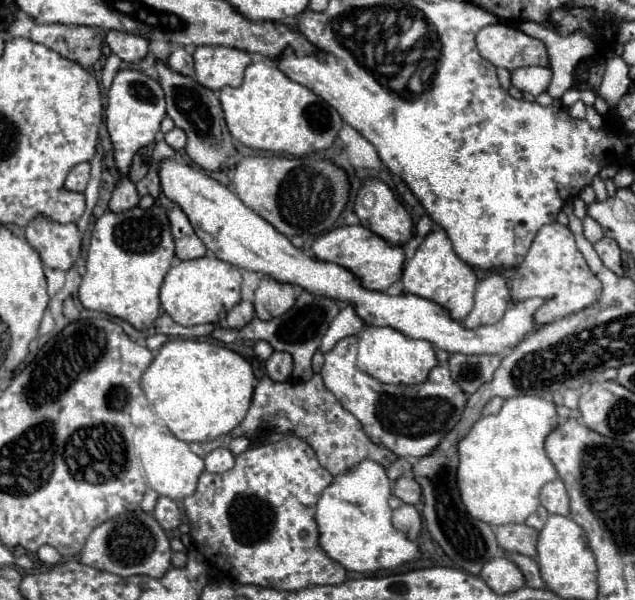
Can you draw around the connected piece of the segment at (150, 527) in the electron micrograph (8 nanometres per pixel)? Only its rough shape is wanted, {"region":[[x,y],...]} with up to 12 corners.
{"region":[[137,508],[97,526],[79,562],[161,578],[171,546]]}

